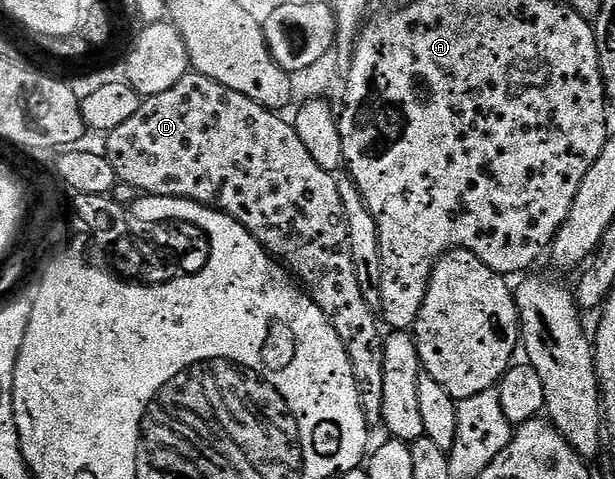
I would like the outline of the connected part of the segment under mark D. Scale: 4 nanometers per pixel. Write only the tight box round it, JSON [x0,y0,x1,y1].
[103,73,384,425]

